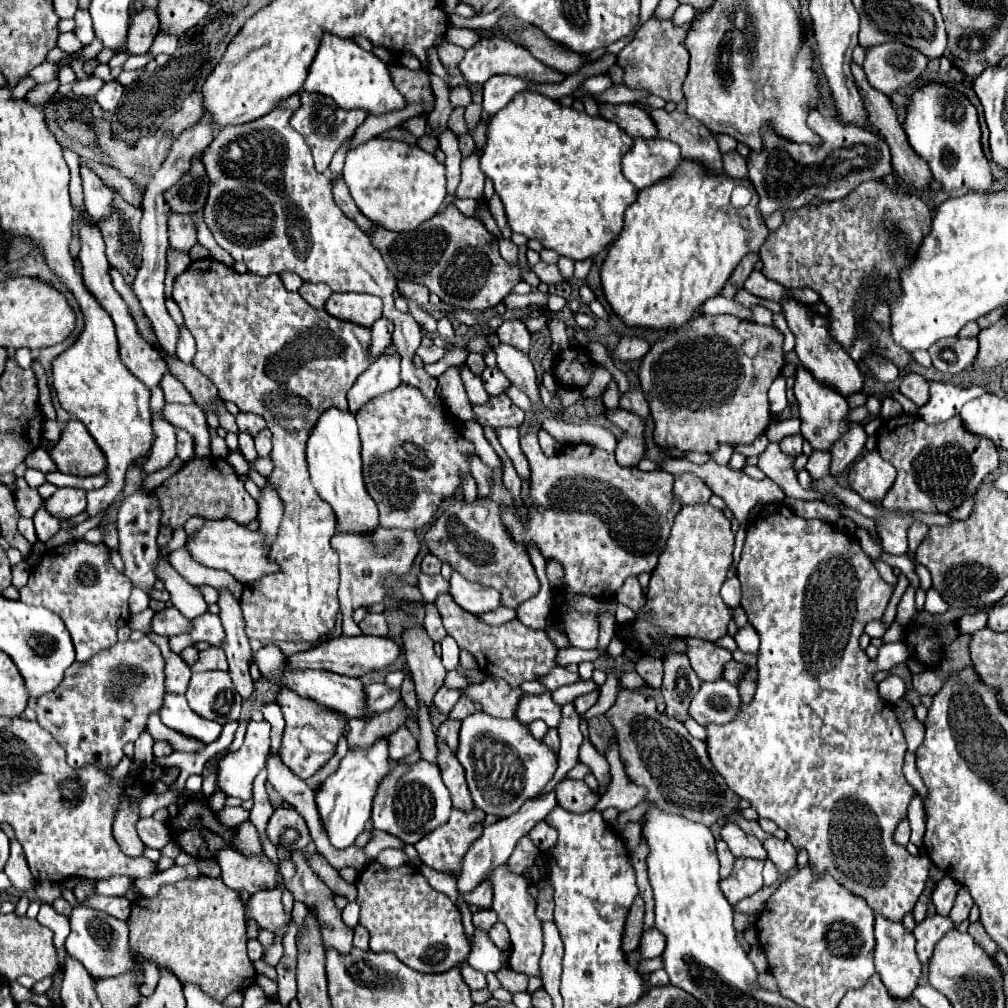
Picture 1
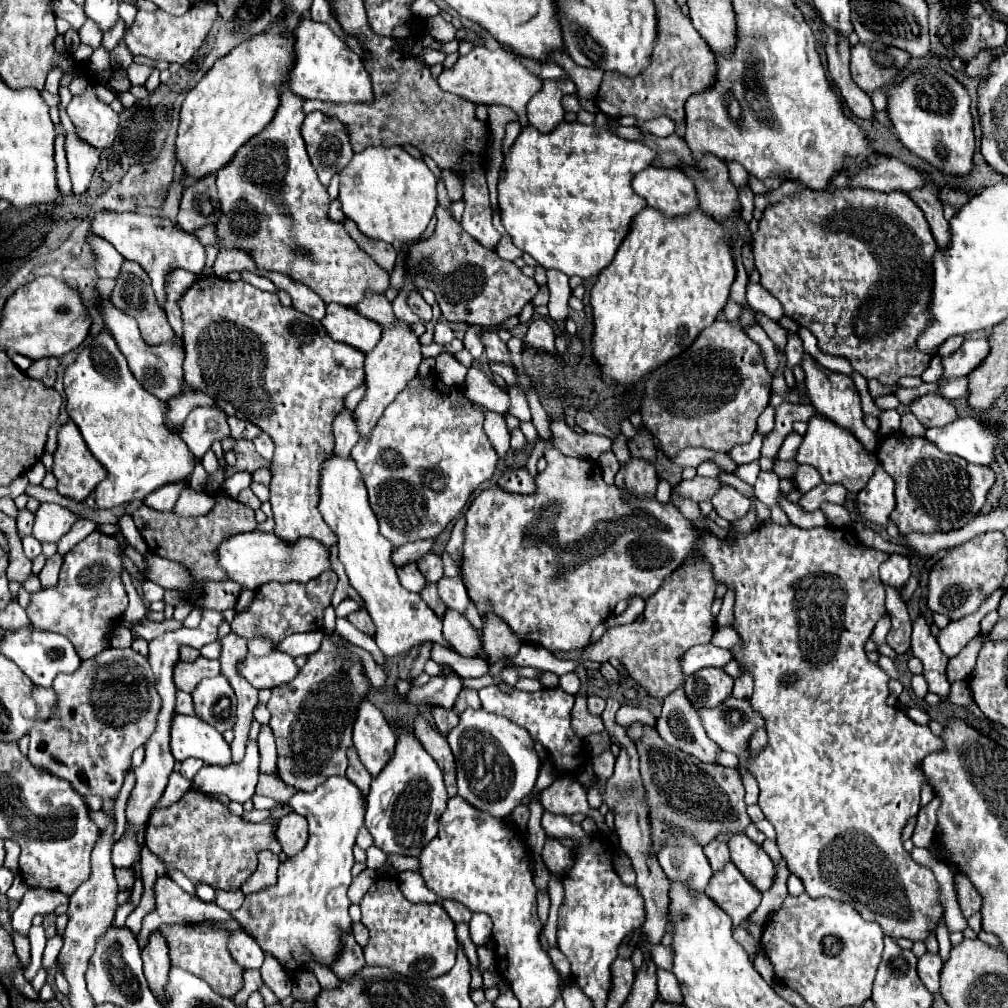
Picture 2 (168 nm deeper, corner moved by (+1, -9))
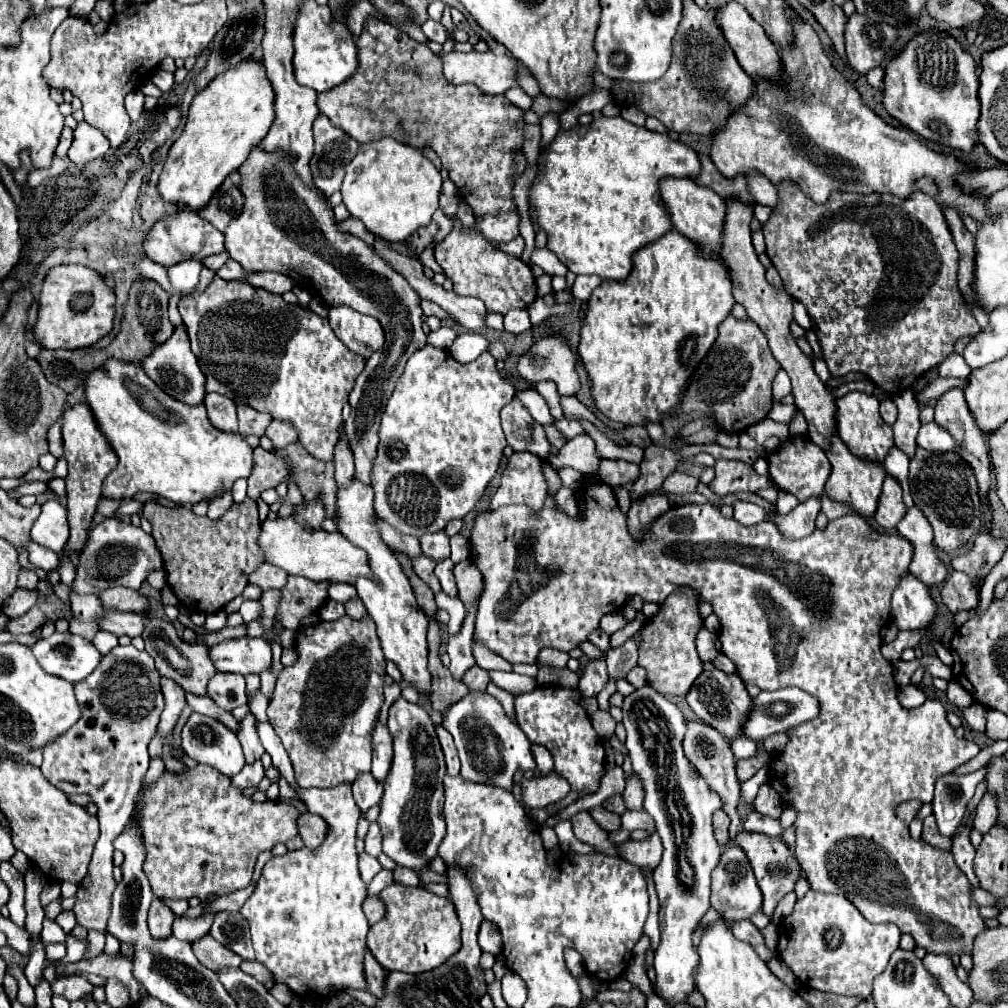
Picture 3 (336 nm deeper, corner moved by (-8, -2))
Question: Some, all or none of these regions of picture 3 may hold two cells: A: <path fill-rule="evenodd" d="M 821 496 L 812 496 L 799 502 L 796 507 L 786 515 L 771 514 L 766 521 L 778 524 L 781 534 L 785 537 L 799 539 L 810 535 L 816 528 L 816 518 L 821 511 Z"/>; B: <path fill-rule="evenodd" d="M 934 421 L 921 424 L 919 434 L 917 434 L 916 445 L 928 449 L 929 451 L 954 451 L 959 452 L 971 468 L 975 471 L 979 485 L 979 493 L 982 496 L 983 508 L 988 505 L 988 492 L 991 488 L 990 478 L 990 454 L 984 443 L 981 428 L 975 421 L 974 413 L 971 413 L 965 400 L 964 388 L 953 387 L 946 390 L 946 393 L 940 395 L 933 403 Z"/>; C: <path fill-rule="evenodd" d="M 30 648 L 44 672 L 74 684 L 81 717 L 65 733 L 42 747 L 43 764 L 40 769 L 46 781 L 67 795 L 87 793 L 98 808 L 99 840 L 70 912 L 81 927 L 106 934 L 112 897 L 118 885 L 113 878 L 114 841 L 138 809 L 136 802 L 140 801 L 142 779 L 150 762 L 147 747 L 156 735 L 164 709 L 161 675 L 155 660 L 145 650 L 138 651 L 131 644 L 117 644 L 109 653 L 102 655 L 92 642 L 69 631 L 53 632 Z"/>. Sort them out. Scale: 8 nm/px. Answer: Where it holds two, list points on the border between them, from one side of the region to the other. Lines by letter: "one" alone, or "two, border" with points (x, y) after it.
A: one
B: two, border (934, 419), (952, 434), (957, 442), (956, 447), (953, 449)
C: two, border (102, 655), (96, 666), (86, 677), (73, 683)

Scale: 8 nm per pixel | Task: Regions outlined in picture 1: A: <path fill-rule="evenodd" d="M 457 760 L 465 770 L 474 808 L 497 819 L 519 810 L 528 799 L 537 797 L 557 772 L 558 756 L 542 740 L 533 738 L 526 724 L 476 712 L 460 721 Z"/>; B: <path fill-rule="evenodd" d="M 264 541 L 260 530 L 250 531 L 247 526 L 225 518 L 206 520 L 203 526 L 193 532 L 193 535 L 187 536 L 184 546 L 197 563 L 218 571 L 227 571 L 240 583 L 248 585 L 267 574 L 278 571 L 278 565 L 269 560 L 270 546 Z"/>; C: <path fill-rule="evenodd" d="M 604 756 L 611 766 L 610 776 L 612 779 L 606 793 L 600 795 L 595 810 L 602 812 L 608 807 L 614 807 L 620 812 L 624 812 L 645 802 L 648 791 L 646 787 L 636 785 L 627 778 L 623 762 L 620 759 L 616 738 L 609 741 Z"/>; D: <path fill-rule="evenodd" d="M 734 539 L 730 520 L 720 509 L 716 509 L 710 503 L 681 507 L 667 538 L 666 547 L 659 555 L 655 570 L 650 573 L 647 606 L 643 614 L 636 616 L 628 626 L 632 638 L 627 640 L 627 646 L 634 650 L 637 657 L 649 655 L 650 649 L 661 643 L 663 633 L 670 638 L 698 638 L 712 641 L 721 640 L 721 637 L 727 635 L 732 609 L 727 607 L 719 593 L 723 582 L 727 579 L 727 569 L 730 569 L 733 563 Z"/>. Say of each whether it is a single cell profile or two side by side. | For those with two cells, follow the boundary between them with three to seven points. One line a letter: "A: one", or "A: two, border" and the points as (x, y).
A: one
B: one
C: one
D: one

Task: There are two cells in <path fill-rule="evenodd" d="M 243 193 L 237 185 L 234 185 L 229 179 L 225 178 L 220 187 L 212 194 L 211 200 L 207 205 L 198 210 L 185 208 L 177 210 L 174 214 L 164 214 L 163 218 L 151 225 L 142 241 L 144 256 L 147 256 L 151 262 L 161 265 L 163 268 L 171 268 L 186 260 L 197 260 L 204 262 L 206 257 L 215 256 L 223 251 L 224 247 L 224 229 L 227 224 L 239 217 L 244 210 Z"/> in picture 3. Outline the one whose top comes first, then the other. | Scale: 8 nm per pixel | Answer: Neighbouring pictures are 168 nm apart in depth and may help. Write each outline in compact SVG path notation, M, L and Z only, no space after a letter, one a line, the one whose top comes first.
M227 177L220 187L216 189L215 193L212 194L207 205L196 210L196 213L220 232L224 232L227 224L232 219L239 217L242 210L244 210L243 197L239 187L234 185L231 179Z
M190 208L177 210L174 214L164 214L160 221L151 225L143 238L142 249L144 256L163 268L171 268L172 265L186 260L204 262L206 257L226 251L224 232L220 232L211 223L203 220L196 210Z

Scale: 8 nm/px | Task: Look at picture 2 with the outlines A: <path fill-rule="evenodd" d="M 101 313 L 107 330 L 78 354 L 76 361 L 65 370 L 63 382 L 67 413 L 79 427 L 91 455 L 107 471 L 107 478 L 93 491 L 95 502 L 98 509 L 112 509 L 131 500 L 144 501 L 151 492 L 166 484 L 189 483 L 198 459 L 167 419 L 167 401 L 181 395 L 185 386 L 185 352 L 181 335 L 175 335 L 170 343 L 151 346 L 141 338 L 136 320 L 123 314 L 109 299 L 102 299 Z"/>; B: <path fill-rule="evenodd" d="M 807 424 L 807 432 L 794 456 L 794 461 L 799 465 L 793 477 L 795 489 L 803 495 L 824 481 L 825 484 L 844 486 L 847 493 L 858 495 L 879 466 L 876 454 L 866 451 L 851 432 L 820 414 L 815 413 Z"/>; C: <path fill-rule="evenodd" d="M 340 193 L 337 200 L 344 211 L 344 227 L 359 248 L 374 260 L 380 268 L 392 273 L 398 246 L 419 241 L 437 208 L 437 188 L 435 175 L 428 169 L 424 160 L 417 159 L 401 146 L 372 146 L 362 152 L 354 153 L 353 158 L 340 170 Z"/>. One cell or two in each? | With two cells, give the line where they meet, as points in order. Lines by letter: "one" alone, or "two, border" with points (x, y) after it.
A: two, border (107, 329), (113, 337), (117, 348), (125, 357), (133, 377), (145, 389), (166, 403)
B: two, border (799, 465), (808, 464), (812, 466), (823, 480)
C: two, border (345, 219), (350, 219), (363, 235), (380, 239), (397, 247)

